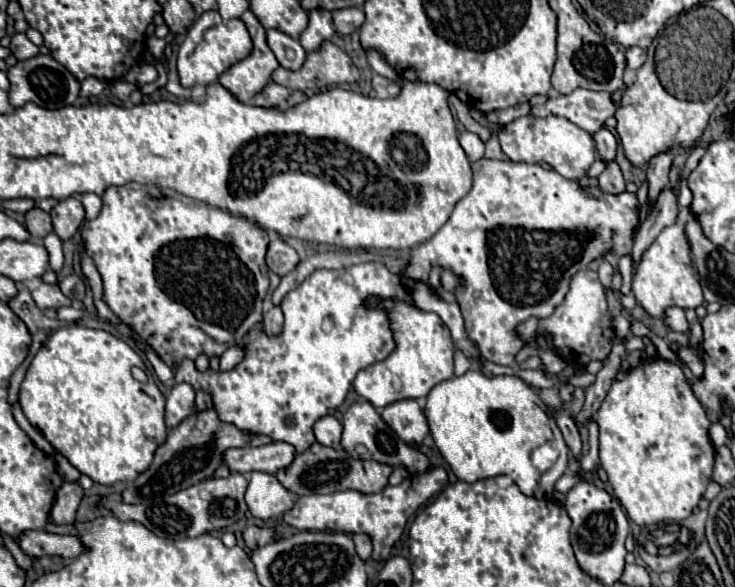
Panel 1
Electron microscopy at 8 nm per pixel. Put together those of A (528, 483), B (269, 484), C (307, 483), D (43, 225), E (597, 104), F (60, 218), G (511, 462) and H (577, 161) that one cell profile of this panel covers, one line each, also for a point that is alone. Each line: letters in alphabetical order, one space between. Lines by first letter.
A G
B
C
D
E
F
H

